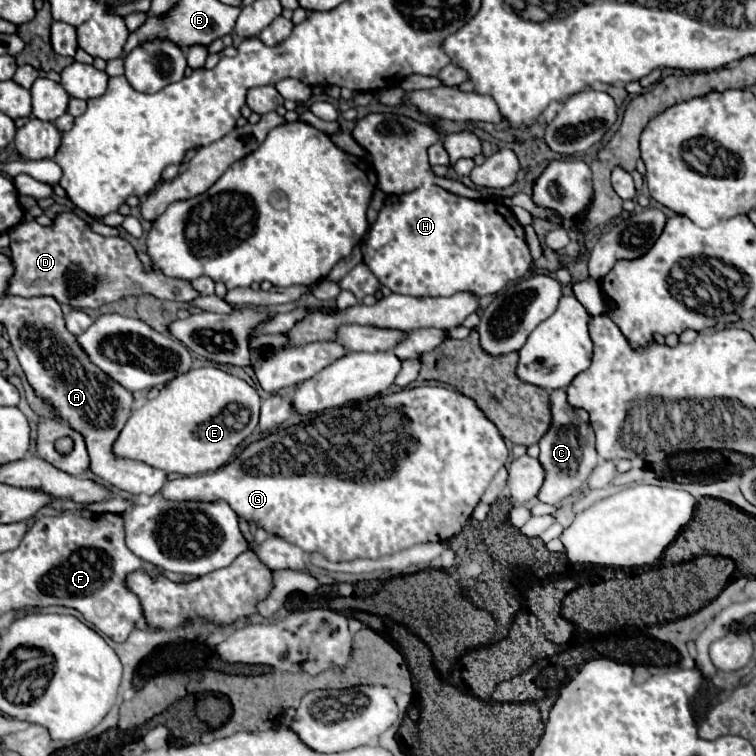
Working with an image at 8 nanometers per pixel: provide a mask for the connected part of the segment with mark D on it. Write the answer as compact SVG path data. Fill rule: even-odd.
M62 212L52 219L52 225L32 225L28 231L8 231L10 237L10 255L16 267L16 273L12 277L12 285L8 289L10 295L20 297L54 297L60 305L70 305L72 309L96 309L114 301L120 301L128 295L152 295L156 299L168 299L168 301L180 301L190 303L200 297L200 293L192 287L190 281L166 277L154 263L150 269L144 269L142 261L138 259L134 247L122 239L122 237L104 237L90 229L90 225L73 212Z

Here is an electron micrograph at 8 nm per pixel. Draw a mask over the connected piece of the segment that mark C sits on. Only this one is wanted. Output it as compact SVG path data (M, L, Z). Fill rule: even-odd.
M552 391L550 403L554 421L548 433L538 443L540 445L538 461L546 471L544 483L538 493L538 501L558 505L584 485L592 469L598 465L598 453L594 449L594 433L592 427L588 425L588 413L584 413L582 409L572 409L566 401L566 391Z

